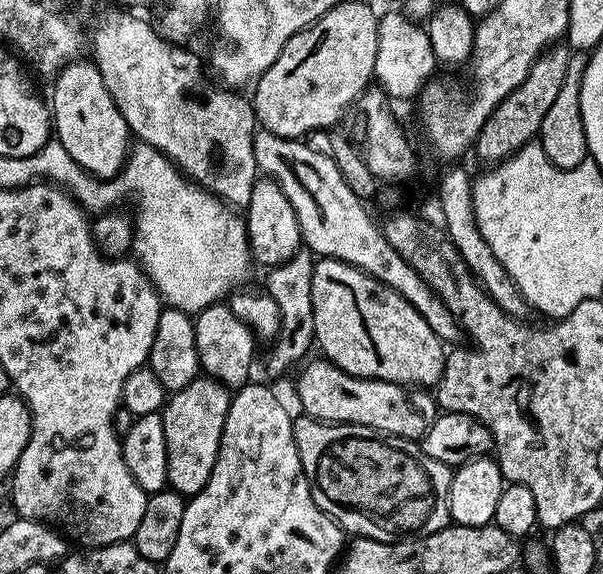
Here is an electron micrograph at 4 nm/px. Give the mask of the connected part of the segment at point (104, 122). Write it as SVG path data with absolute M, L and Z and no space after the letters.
M76 59L64 67L59 76L54 78L49 96L49 108L53 118L53 133L61 146L82 167L86 173L95 177L110 179L116 177L127 164L127 154L133 145L133 134L127 128L121 111L117 111L117 103L113 103L113 95L109 95L109 87L105 87L105 79L101 79L101 71L90 60Z

